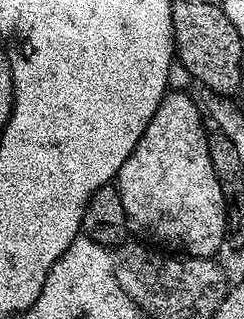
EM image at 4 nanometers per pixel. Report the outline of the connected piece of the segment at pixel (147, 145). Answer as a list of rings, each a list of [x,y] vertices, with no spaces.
[[[166,93],[155,116],[151,116],[151,124],[147,124],[143,136],[139,136],[139,144],[135,144],[131,156],[127,156],[123,168],[117,173],[115,185],[119,196],[123,196],[125,221],[134,235],[142,234],[137,236],[181,256],[213,258],[216,250],[226,245],[225,201],[207,152],[207,122],[198,99],[196,102],[189,94],[173,93]]]

